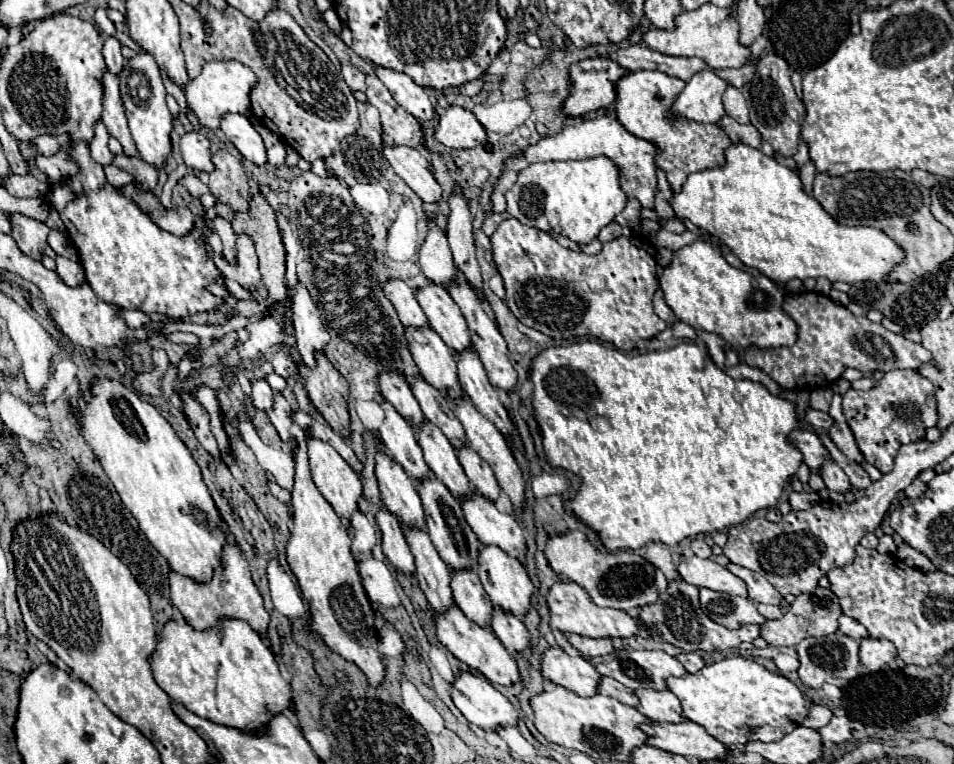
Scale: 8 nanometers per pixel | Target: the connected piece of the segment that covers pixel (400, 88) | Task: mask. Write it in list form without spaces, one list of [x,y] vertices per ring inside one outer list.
[[[377,66],[375,72],[377,72],[377,78],[387,86],[391,96],[407,112],[411,112],[421,122],[433,120],[435,108],[433,108],[433,102],[431,102],[429,94],[425,92],[425,88],[417,86],[407,74],[401,74],[401,72],[395,72],[395,70],[389,70],[389,68]]]

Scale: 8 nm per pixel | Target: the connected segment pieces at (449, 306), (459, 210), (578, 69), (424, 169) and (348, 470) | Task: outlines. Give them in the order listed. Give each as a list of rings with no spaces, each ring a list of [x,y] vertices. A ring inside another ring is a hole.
[[[427,282],[427,286],[415,292],[415,296],[429,318],[429,326],[451,350],[463,350],[463,346],[473,346],[465,316],[443,286]]]
[[[459,188],[449,198],[449,208],[451,214],[447,220],[447,238],[449,238],[455,266],[465,274],[469,286],[479,296],[483,296],[483,280],[475,258],[475,244],[471,238],[471,208],[467,206],[467,200],[461,196]]]
[[[589,58],[571,66],[571,94],[563,104],[567,116],[591,116],[615,102],[615,82],[629,74],[611,58]]]
[[[391,146],[383,148],[383,156],[389,160],[395,174],[401,176],[423,202],[441,200],[443,190],[431,172],[429,160],[419,150],[407,146]]]
[[[311,438],[309,440],[309,464],[311,464],[311,474],[313,480],[319,488],[319,492],[325,496],[325,500],[333,506],[333,510],[349,520],[353,516],[353,512],[359,508],[359,500],[363,498],[363,484],[361,478],[357,476],[357,472],[337,454],[335,448],[331,448],[327,442],[319,440],[319,438]]]

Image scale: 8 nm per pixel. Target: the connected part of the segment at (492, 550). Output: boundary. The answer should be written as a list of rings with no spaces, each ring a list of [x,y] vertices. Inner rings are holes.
[[[483,546],[479,552],[479,564],[477,564],[477,574],[481,578],[481,584],[491,598],[491,602],[503,612],[515,614],[515,616],[525,616],[529,606],[531,606],[531,594],[533,594],[533,582],[529,580],[523,564],[517,558],[509,558],[501,548],[497,546]]]

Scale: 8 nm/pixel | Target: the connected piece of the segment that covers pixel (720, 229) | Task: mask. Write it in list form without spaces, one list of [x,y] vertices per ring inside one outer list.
[[[731,144],[725,152],[727,164],[715,170],[695,172],[683,184],[679,194],[673,194],[673,210],[679,218],[689,218],[699,228],[719,236],[735,256],[749,268],[763,272],[767,278],[785,284],[793,278],[827,278],[829,282],[883,282],[895,266],[905,258],[903,248],[873,226],[843,226],[835,222],[823,206],[803,190],[799,176],[779,164],[775,158],[765,156],[761,150],[747,144]]]

